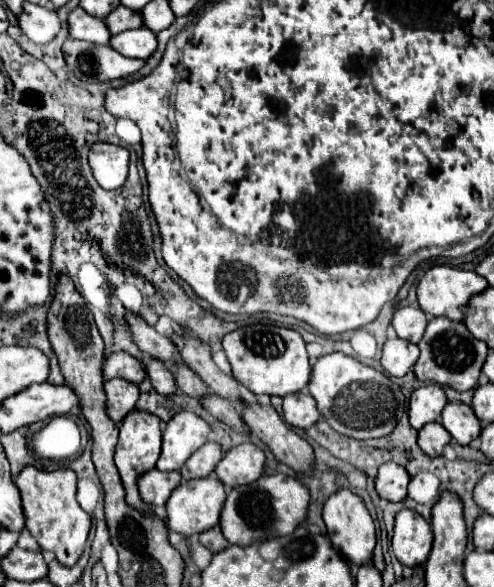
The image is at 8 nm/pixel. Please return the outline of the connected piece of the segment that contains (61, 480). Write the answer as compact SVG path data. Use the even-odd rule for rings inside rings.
M26 466L18 478L16 486L22 494L22 508L26 518L26 528L38 542L42 550L52 550L60 564L74 566L84 552L84 544L92 526L90 514L86 514L76 502L76 474L70 468L42 472L34 466Z

